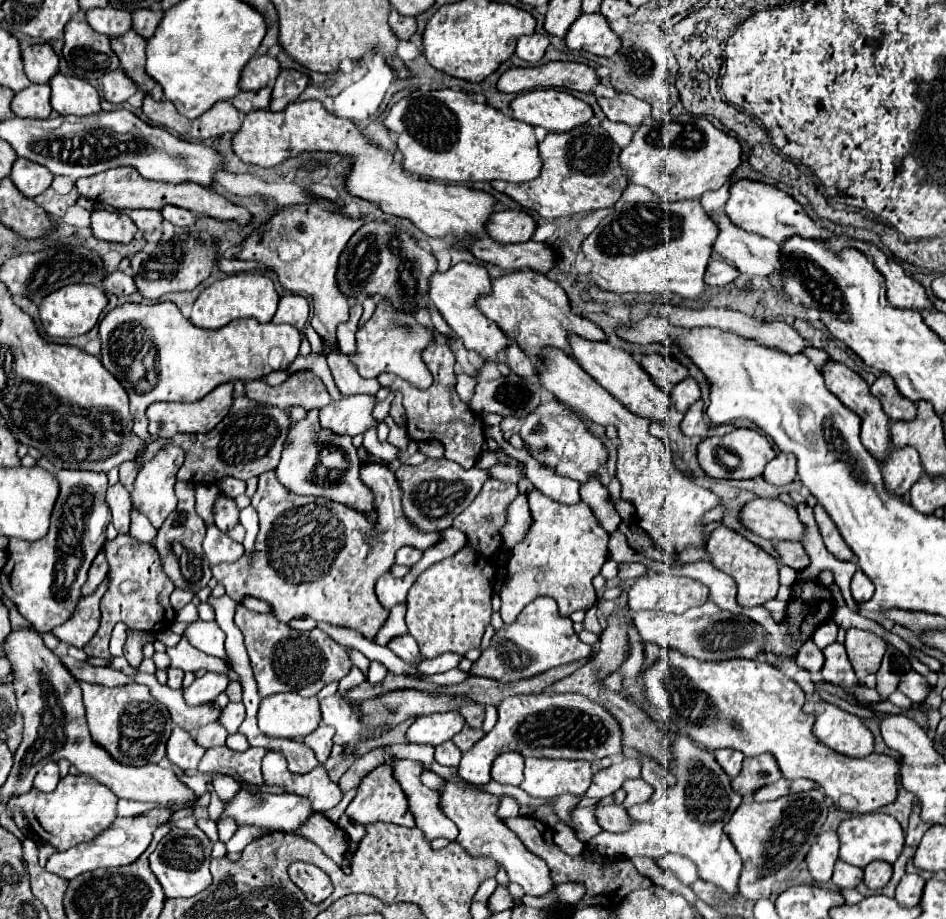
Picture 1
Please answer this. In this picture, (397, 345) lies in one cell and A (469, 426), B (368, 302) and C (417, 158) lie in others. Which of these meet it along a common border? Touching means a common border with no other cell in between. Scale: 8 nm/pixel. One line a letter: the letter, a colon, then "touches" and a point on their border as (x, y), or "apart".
A: touches (405, 380)
B: touches (370, 318)
C: apart

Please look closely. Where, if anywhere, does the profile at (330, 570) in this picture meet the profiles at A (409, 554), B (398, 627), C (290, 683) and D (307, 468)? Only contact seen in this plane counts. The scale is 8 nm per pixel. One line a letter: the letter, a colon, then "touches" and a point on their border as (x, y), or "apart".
A: touches (404, 546)
B: touches (382, 626)
C: touches (279, 619)
D: touches (334, 500)

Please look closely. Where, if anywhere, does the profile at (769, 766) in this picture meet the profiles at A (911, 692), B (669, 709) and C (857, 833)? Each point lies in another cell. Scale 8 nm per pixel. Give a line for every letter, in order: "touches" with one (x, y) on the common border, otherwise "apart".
A: apart
B: touches (773, 758)
C: apart

